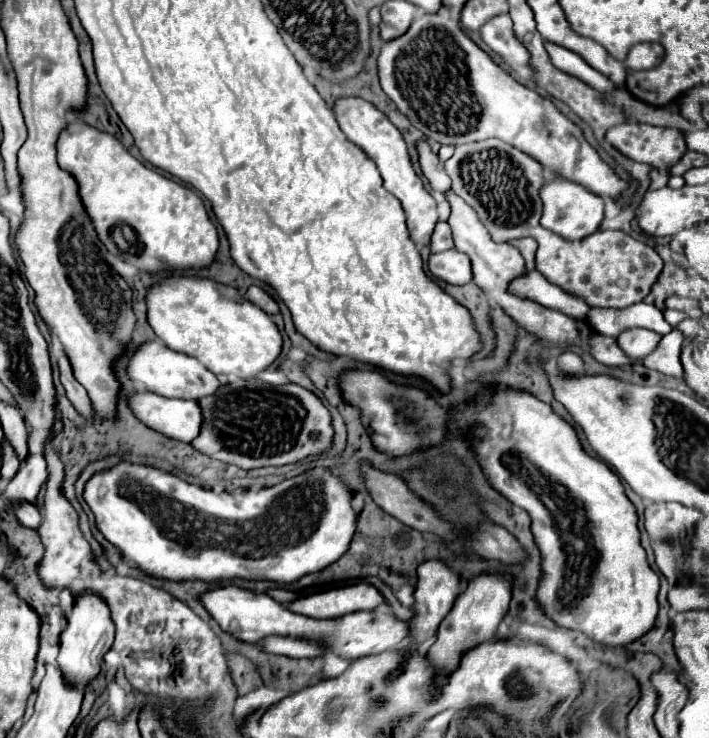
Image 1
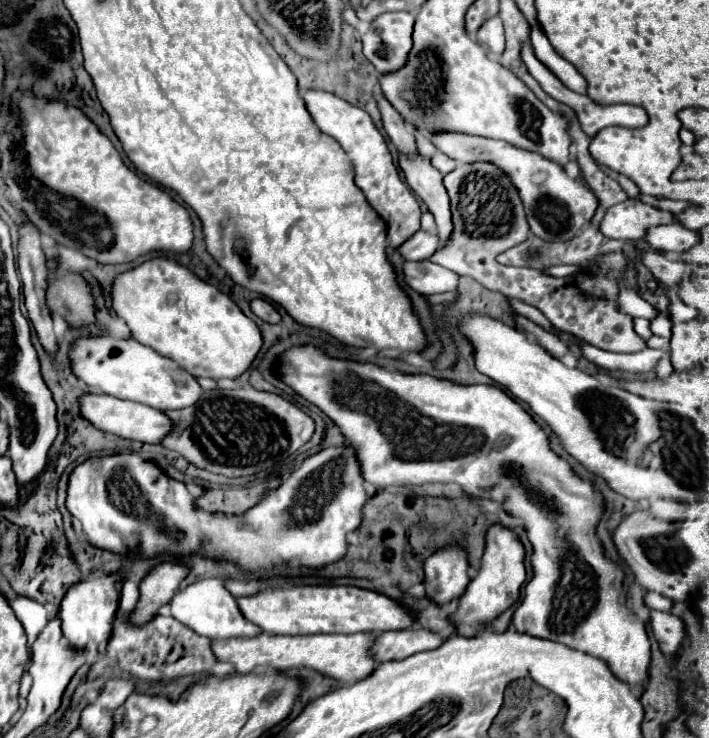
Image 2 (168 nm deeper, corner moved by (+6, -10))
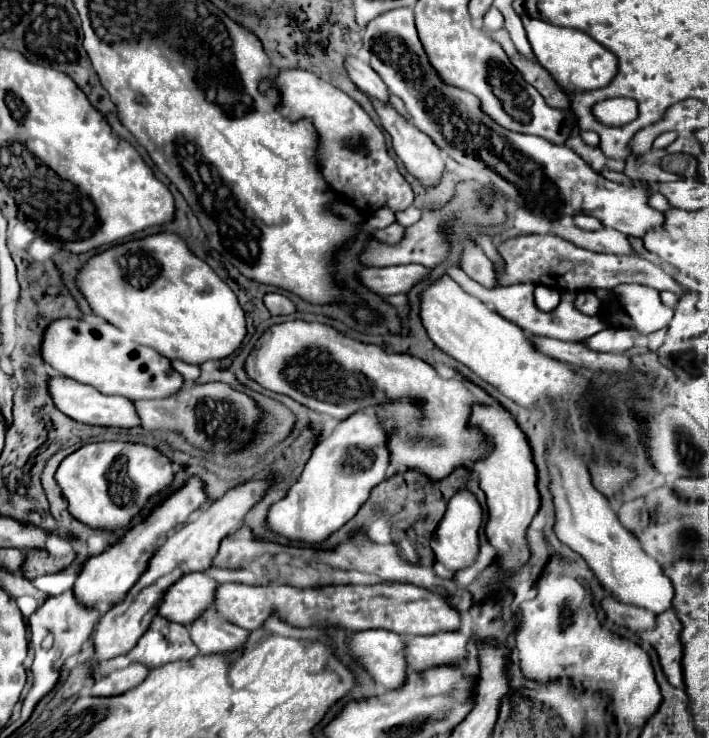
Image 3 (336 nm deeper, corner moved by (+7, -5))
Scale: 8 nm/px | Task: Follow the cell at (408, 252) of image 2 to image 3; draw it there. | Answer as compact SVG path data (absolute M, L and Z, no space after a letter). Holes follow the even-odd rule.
M395 222L395 224L391 224L389 228L377 230L377 232L373 232L373 234L375 234L375 238L377 238L379 242L395 246L395 244L399 244L399 242L405 238L405 226L401 226L401 224Z

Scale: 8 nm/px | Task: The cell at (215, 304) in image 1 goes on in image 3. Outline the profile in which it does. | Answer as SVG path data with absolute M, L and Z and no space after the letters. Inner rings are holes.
M155 234L143 240L131 240L93 256L77 276L77 284L95 314L169 360L183 360L197 366L207 360L223 360L241 346L247 334L245 312L237 296L203 260L195 258L175 234Z

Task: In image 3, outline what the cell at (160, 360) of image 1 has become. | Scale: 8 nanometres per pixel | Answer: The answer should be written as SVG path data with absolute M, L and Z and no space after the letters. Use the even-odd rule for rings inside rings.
M69 318L55 320L45 330L41 352L43 360L63 376L95 386L103 394L119 394L129 400L169 398L185 384L185 378L171 366L171 360L151 350L149 346L131 342L109 322Z

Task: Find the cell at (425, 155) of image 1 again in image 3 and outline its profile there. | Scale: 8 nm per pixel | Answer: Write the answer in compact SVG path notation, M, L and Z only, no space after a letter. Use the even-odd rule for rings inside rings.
M351 56L345 60L345 66L349 72L349 78L357 84L359 90L363 90L367 96L371 96L379 102L389 102L387 86L383 84L383 80L377 76L377 72L369 64Z

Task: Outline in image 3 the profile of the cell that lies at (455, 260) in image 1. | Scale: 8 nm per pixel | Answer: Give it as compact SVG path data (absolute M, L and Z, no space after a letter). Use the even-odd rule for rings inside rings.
M409 264L409 266L389 266L389 268L365 268L359 278L367 288L377 294L391 296L399 292L409 292L415 284L427 280L431 268Z

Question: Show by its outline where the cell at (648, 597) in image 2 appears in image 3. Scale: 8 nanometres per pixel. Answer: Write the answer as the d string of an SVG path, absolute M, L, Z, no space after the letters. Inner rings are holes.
M551 446L547 460L551 466L551 492L555 496L557 516L555 534L559 540L587 560L593 574L617 600L643 606L655 614L667 610L673 600L671 580L663 574L663 568L641 550L633 534L621 526L609 500L593 488L585 464L563 446Z

